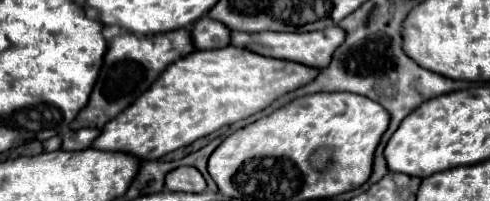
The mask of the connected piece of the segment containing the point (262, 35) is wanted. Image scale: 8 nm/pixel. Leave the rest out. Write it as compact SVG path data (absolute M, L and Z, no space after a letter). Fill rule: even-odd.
M337 26L317 30L317 32L303 32L303 34L289 34L289 32L259 32L259 34L247 34L247 32L231 32L231 44L239 48L249 48L253 52L261 52L267 58L277 58L277 60L289 60L297 62L309 68L323 68L331 60L331 54L335 48L343 42L345 32L339 30Z

